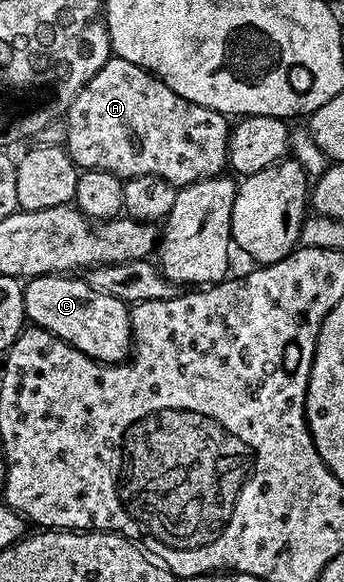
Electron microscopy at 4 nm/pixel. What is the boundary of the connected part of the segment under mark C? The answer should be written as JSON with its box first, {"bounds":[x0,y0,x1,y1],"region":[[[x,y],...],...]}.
{"bounds":[24,273,132,363],"region":[[[60,273],[55,277],[37,277],[27,280],[24,287],[24,310],[27,318],[34,321],[35,326],[44,327],[50,333],[59,335],[71,347],[78,348],[86,357],[96,359],[100,363],[123,363],[132,353],[132,312],[129,304],[118,297],[110,297],[110,293],[95,291],[88,284],[87,278],[74,278],[71,274]]]}

